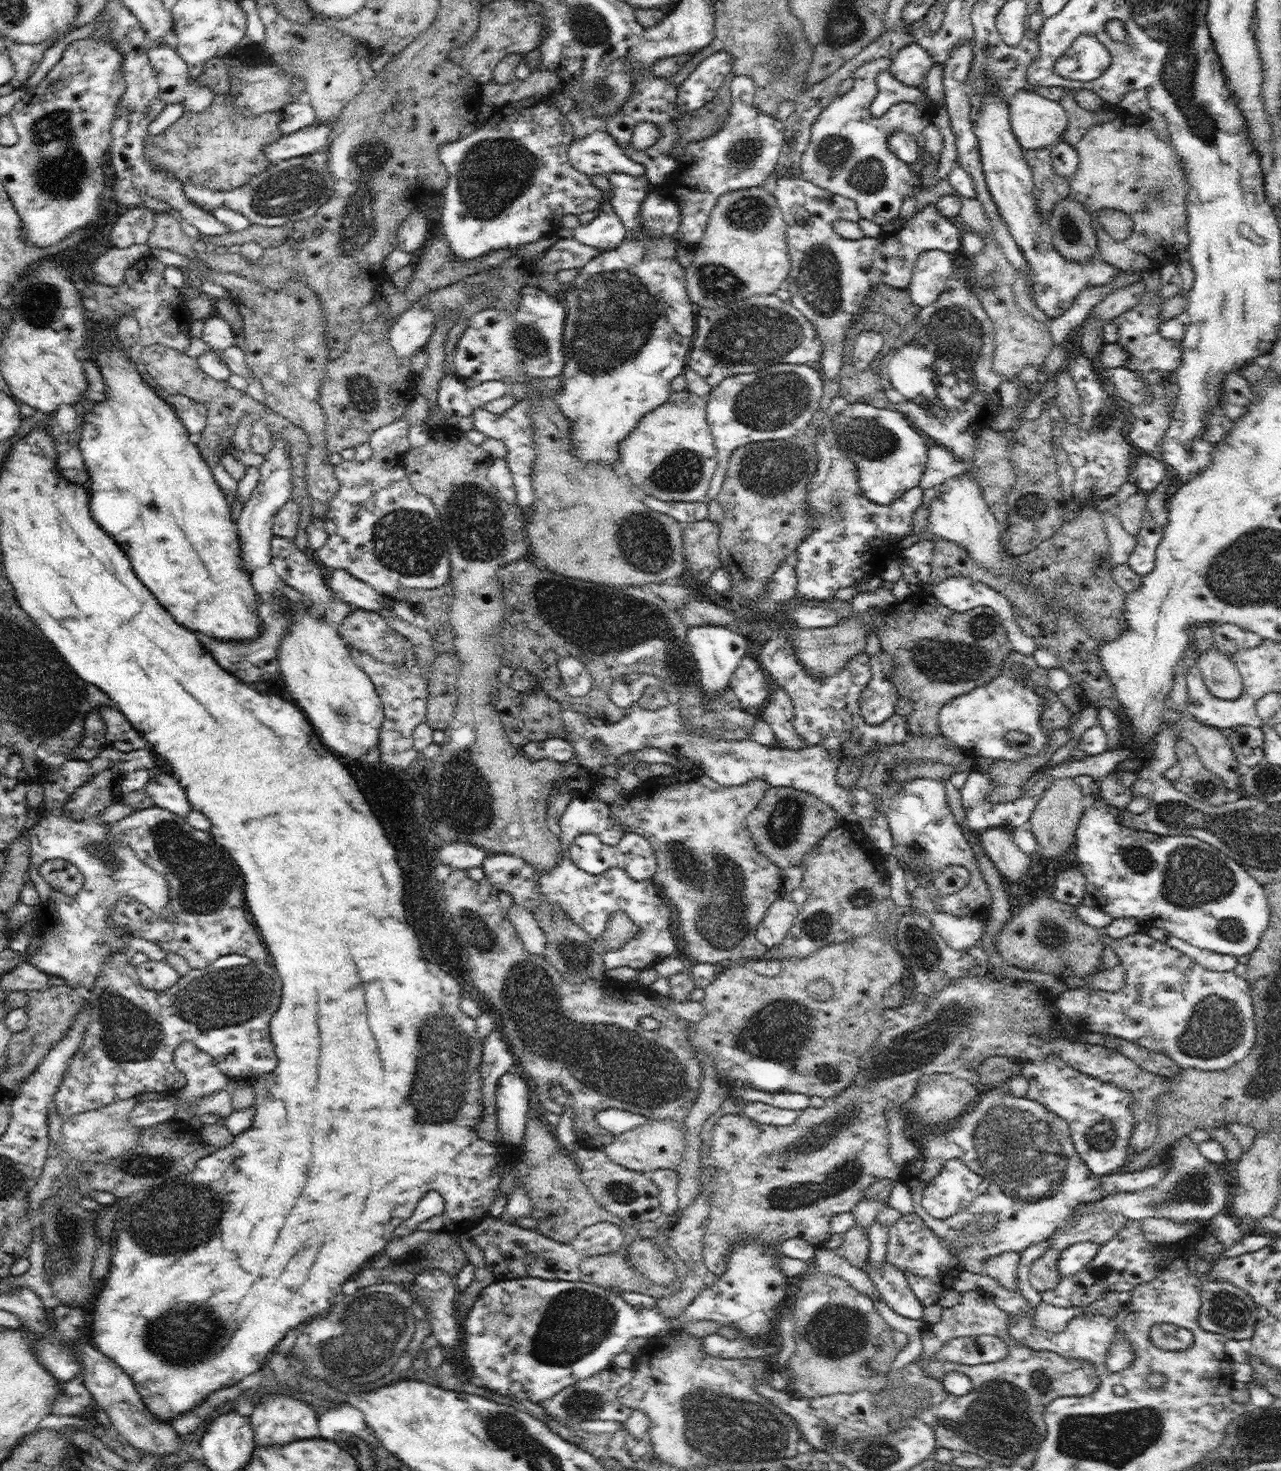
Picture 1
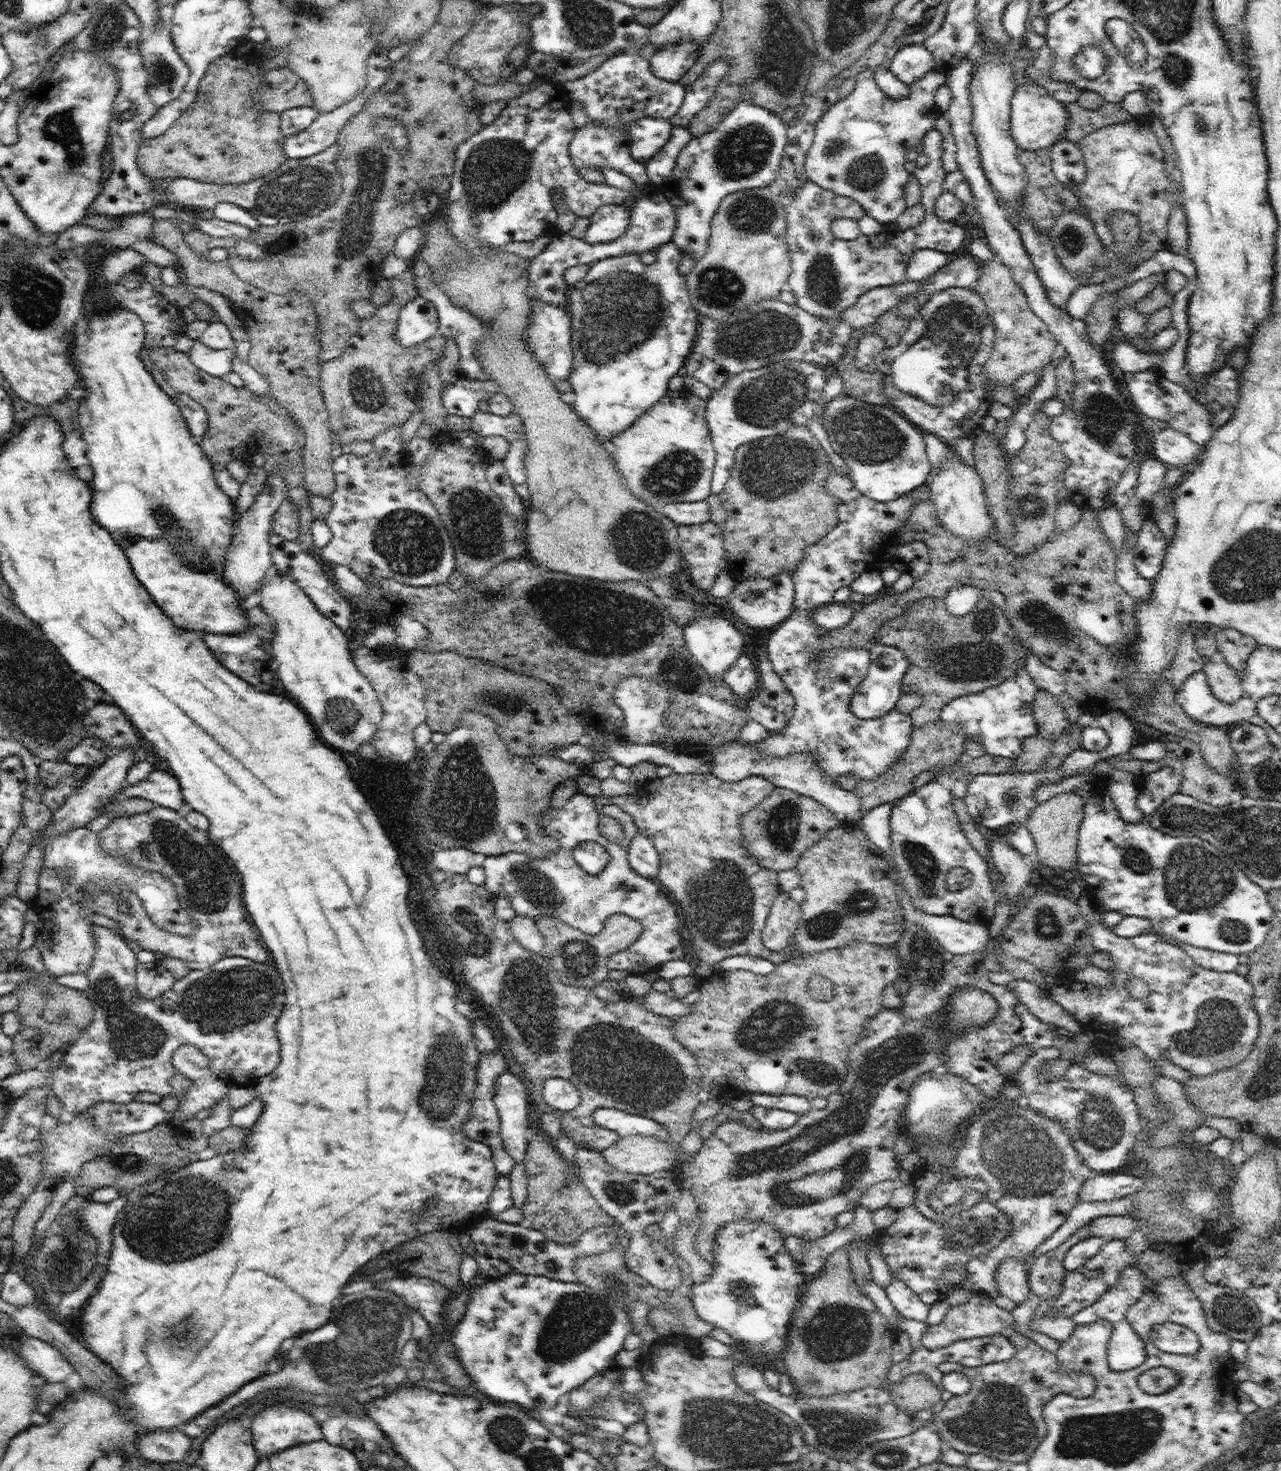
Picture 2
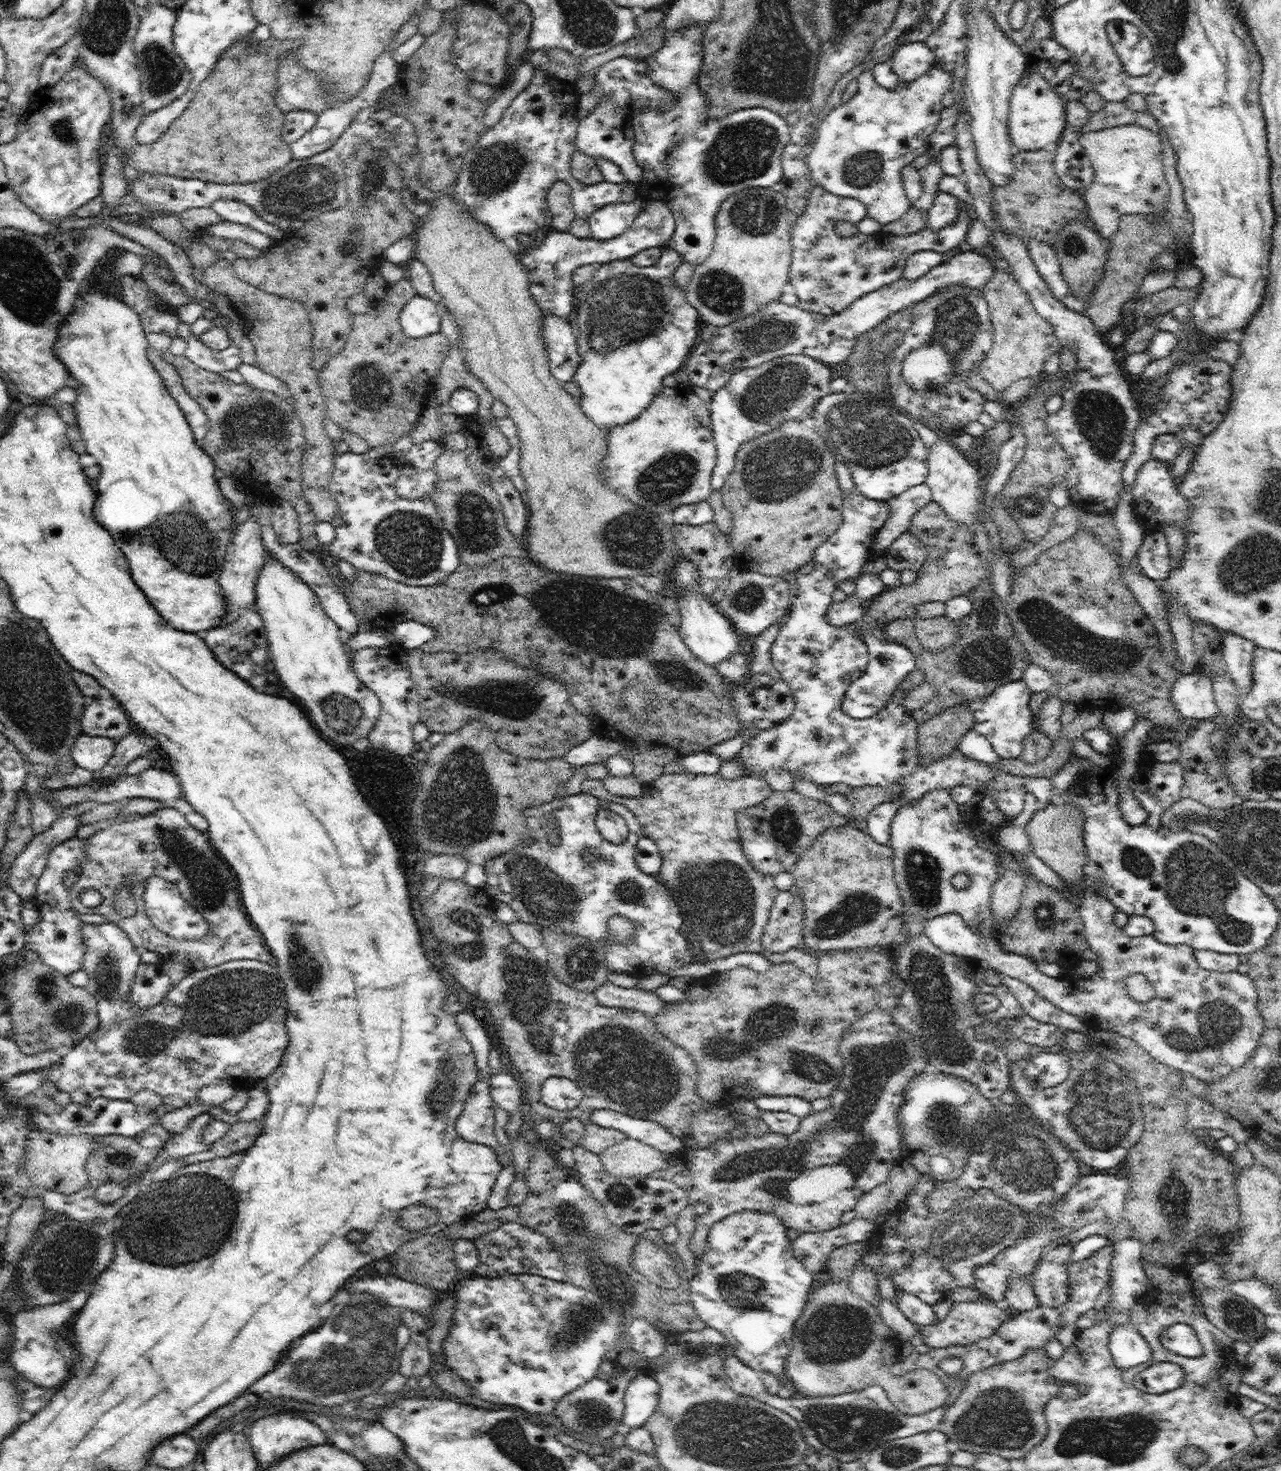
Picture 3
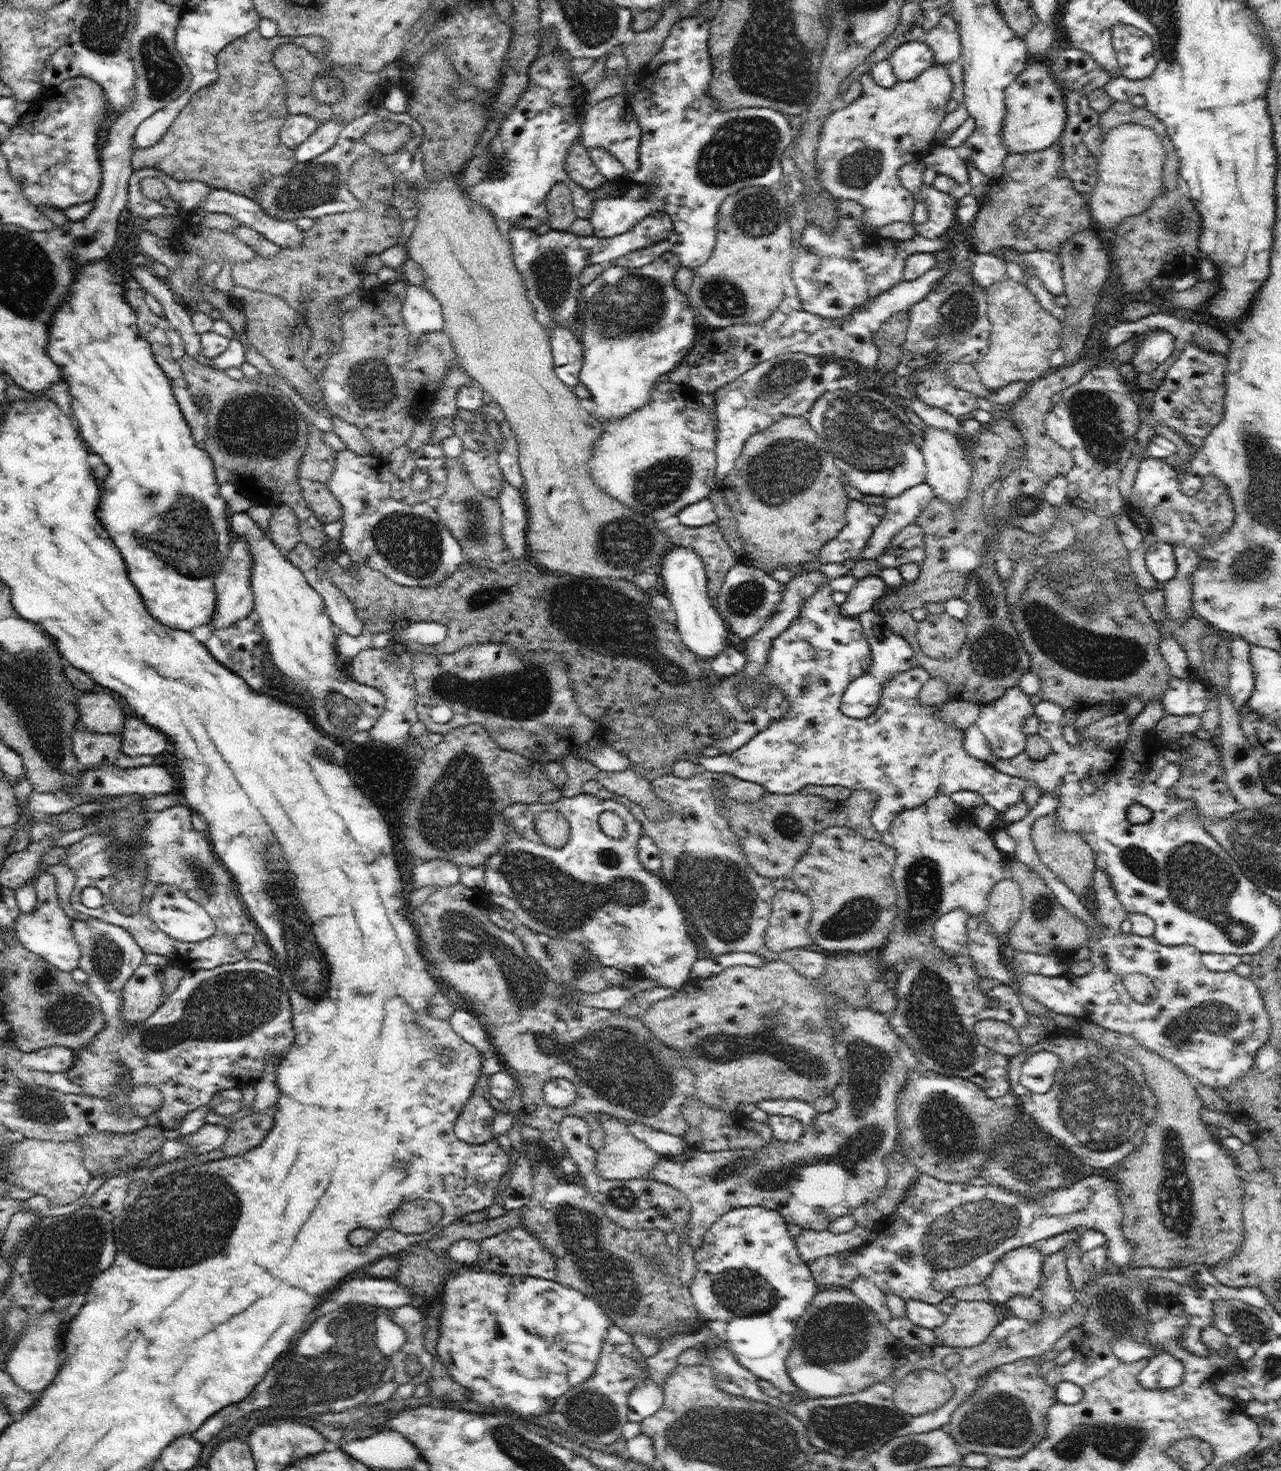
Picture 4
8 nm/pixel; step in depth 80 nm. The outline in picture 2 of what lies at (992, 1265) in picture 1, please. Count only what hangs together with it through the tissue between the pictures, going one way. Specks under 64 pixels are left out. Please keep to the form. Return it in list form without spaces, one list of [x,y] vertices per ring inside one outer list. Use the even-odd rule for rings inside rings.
[[[1007,1258],[1001,1262],[994,1274],[999,1292],[1013,1300],[1016,1305],[1032,1298],[1028,1284],[1028,1271],[1025,1269],[1024,1262],[1015,1258]]]

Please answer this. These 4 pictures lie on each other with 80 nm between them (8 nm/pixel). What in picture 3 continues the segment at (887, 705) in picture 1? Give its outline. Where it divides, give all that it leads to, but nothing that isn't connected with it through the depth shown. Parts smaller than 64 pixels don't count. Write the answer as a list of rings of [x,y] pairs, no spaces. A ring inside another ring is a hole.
[[[874,625],[863,630],[864,642],[867,650],[869,651],[869,659],[867,662],[866,670],[864,674],[861,674],[848,688],[843,698],[842,709],[852,718],[865,719],[873,718],[879,714],[879,710],[885,707],[888,701],[891,701],[893,692],[896,687],[907,677],[909,672],[916,669],[914,654],[904,644],[896,644],[892,640],[886,638],[885,627],[880,625]]]

